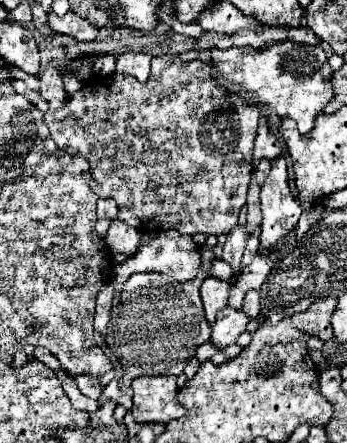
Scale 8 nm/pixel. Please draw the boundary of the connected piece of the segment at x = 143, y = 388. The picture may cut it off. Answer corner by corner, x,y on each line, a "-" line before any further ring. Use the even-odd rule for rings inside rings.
140,376
132,380
130,388
134,392
132,416
140,424
168,424
186,414
184,406
176,400
176,376

